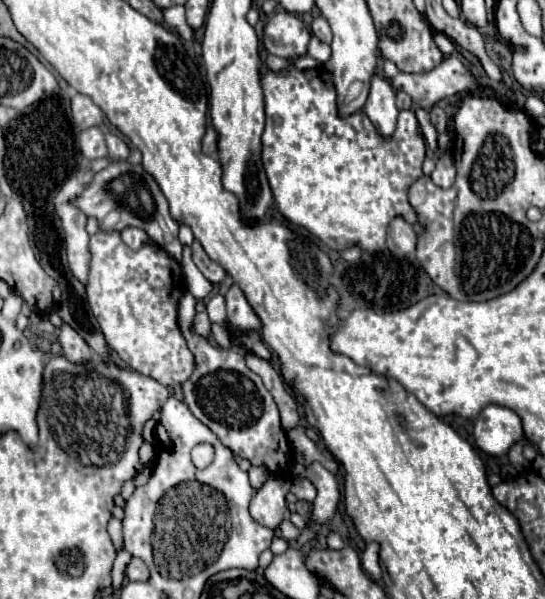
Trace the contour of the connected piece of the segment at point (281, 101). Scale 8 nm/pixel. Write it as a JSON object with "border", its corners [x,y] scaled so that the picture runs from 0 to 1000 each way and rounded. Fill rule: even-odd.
{"border":[[[534,109],[527,125],[494,119],[479,139],[490,192],[483,219],[483,275],[508,349],[527,369],[556,376],[600,412],[618,419],[651,409],[659,409],[666,419],[703,419],[710,376],[717,366],[739,362],[754,376],[765,372],[765,356],[754,346],[747,322],[750,312],[776,292],[772,275],[780,269],[783,245],[765,195],[754,182],[732,185],[728,215],[706,232],[692,222],[670,185],[651,185],[637,195],[622,192],[618,152],[607,122],[589,109],[567,119],[549,119]]]}

